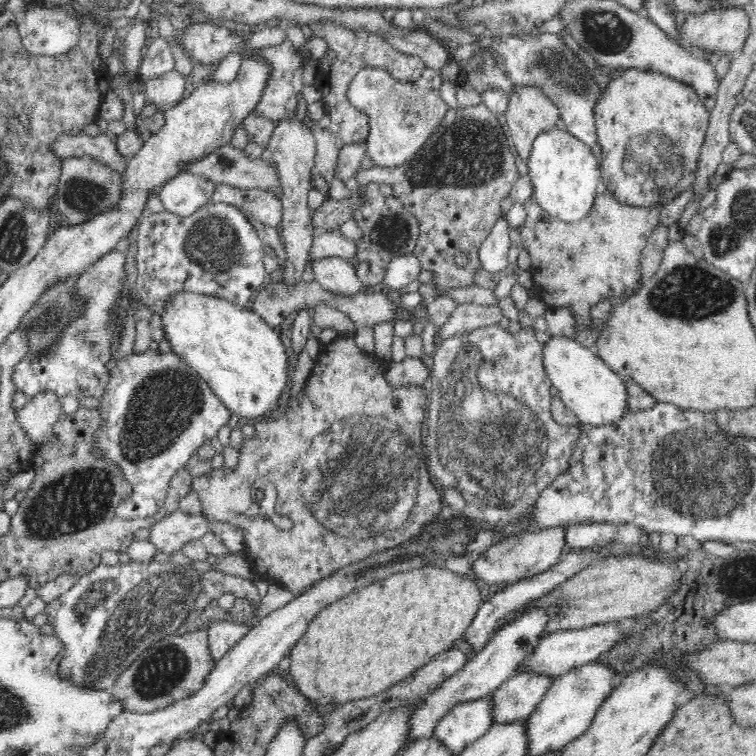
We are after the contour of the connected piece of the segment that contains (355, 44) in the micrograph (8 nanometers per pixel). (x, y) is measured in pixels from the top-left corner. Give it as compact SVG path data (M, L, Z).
M318 21L309 27L316 35L320 34L328 46L336 44L334 48L328 48L326 54L319 59L319 69L314 80L314 87L321 91L326 114L330 117L329 129L334 133L336 145L341 149L348 144L366 141L369 133L368 116L360 107L351 105L347 98L347 90L352 79L362 68L376 67L389 72L402 83L414 83L424 72L424 61L416 55L394 50L383 36L377 36L372 32L369 34L367 30L349 30L345 26L333 24L332 21Z

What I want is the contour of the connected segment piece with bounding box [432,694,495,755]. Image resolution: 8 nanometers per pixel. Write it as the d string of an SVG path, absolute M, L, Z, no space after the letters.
M492 694L480 701L456 705L438 722L432 736L436 737L450 754L460 754L495 725L491 715L491 696Z

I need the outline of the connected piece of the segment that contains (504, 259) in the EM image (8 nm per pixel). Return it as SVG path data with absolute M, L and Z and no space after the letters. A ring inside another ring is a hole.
M504 216L497 219L496 224L489 230L485 241L480 244L479 260L482 269L497 275L510 263L510 226Z

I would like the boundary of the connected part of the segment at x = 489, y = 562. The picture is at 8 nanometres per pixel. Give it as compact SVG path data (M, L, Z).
M556 526L551 529L540 529L536 533L521 534L520 538L512 538L508 536L483 552L483 554L480 555L480 558L473 562L472 570L474 571L476 578L478 577L478 579L482 579L484 582L488 583L488 585L504 587L505 585L531 578L536 574L541 574L541 572L548 570L551 566L558 563L558 557L564 548L565 530L557 528Z

